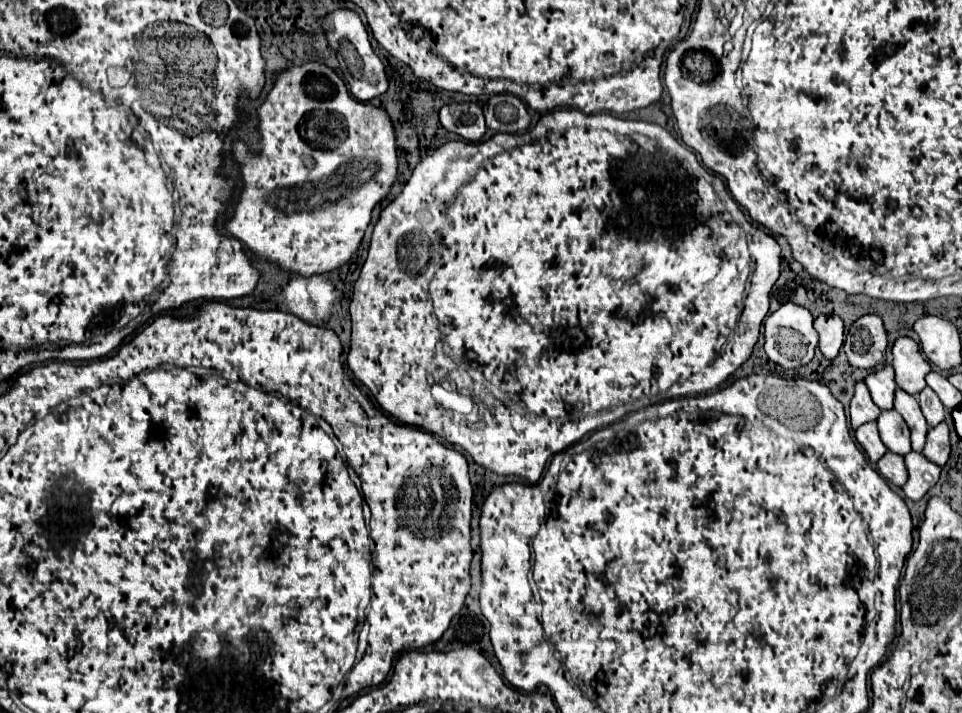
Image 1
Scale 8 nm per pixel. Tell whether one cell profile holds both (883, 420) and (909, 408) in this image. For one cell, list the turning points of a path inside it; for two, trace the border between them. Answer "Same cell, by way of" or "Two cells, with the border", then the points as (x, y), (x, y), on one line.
Two cells, with the border (893, 409), (896, 410), (896, 412), (900, 413), (900, 416), (904, 418), (905, 423), (909, 426), (909, 431), (911, 432), (911, 451)

